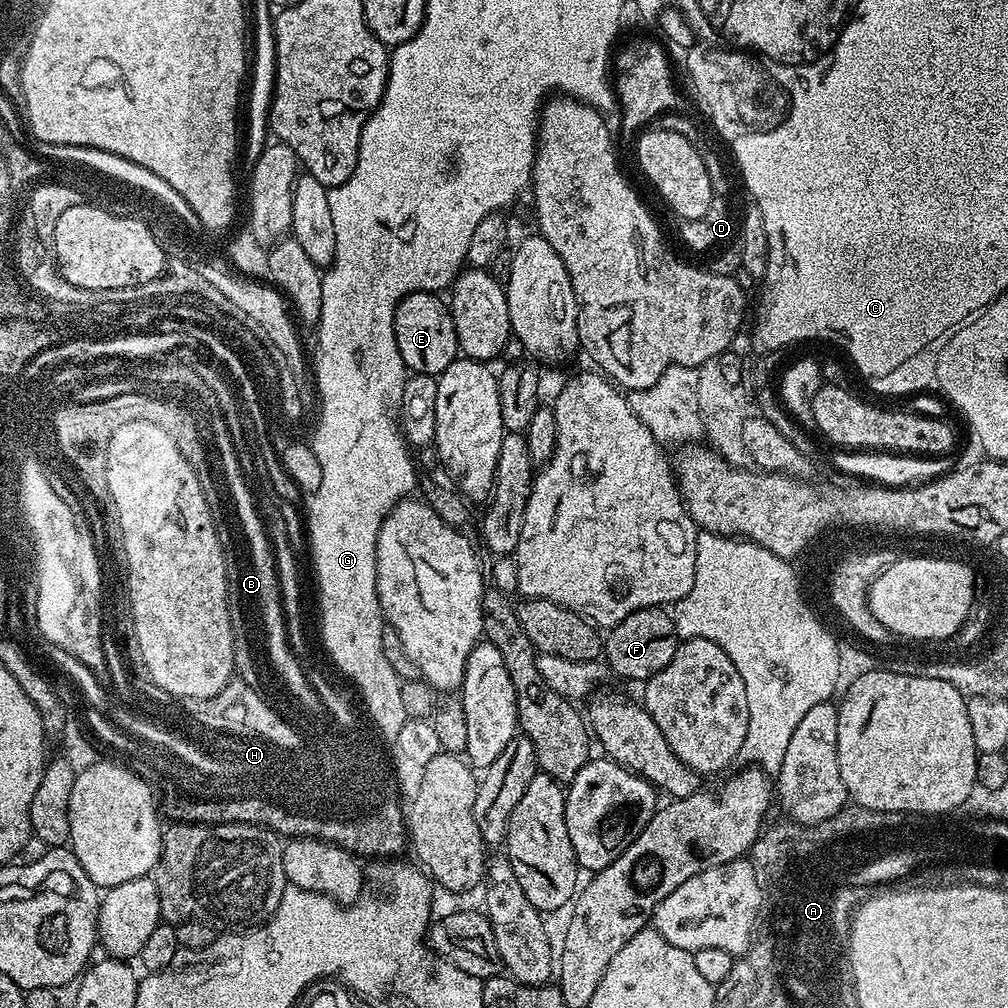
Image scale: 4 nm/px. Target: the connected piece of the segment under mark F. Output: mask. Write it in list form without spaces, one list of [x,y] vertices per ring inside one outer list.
[[[663,607],[643,608],[634,610],[634,614],[622,618],[610,629],[602,644],[602,656],[615,675],[617,672],[624,680],[646,682],[658,670],[670,666],[670,658],[674,658],[680,642],[672,617]]]

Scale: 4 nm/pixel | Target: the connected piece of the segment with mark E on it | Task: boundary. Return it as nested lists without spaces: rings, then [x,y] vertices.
[[[411,292],[400,299],[394,314],[394,330],[398,342],[398,354],[402,354],[402,362],[408,367],[409,373],[422,376],[437,377],[446,370],[461,355],[460,343],[454,330],[454,318],[451,307],[440,301],[441,297],[435,292]]]

